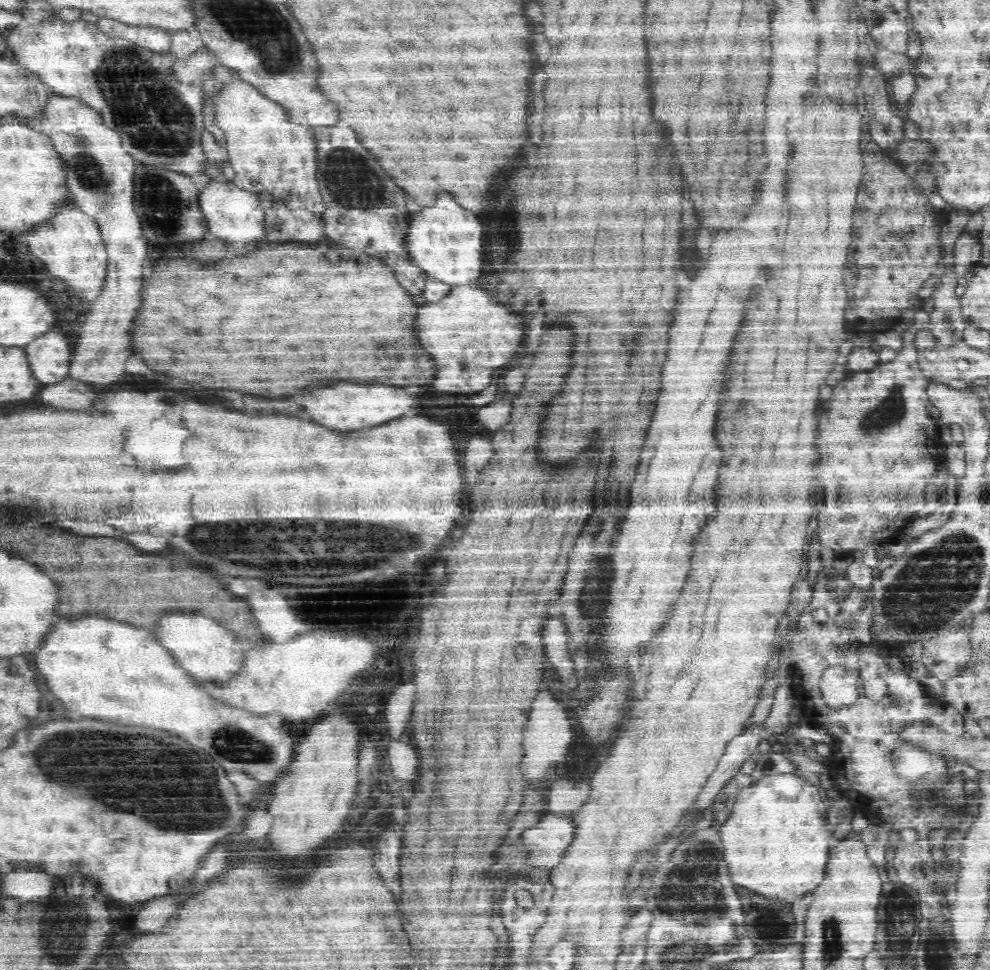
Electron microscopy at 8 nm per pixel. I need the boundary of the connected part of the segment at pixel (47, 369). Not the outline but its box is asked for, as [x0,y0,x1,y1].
[25,332,72,384]

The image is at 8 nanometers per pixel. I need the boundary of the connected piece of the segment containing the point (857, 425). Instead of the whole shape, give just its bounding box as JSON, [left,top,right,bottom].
[813,346,946,550]

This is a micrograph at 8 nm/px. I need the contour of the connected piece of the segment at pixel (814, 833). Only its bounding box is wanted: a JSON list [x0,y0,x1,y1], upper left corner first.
[719,772,840,903]

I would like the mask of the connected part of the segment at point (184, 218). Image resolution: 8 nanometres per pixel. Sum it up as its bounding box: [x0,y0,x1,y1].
[134,164,210,248]

